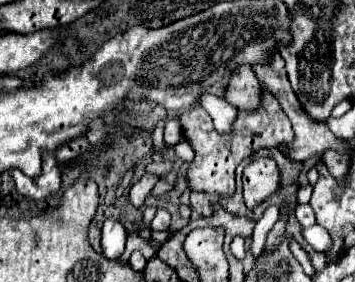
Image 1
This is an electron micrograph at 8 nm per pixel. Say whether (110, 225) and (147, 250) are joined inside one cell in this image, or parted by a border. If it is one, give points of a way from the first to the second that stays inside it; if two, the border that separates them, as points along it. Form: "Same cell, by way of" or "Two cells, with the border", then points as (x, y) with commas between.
Two cells, with the border (118, 262), (118, 259), (122, 256), (122, 254), (125, 251), (128, 232)

